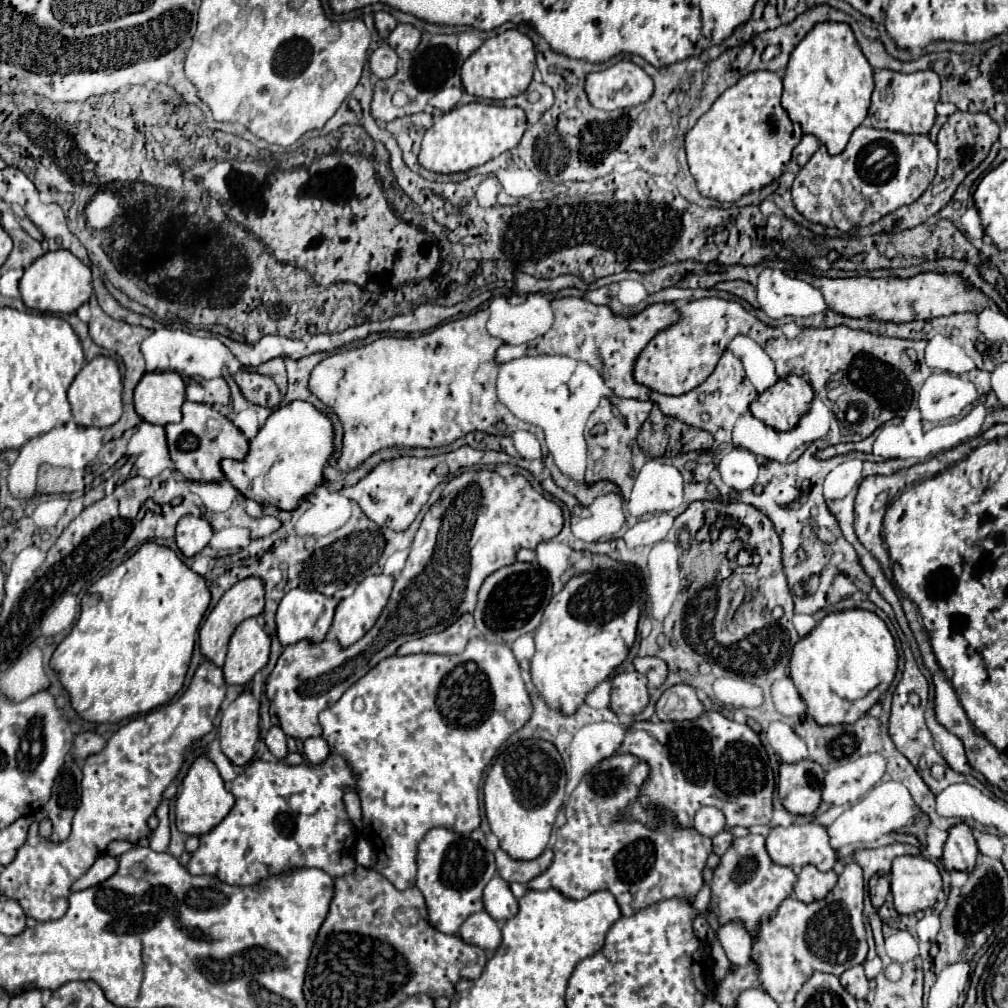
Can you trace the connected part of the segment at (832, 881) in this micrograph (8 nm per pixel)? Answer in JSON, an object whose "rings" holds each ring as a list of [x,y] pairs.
{"rings":[[[806,865],[806,867],[802,867],[802,871],[798,875],[794,895],[802,903],[820,901],[832,891],[832,887],[836,885],[836,879],[838,879],[838,875],[834,871],[822,873],[814,865]]]}

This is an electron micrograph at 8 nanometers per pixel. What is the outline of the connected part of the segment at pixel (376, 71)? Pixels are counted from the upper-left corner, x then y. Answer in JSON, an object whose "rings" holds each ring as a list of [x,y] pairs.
{"rings":[[[382,43],[370,57],[370,71],[376,79],[388,79],[396,73],[398,65],[398,55],[388,43]]]}

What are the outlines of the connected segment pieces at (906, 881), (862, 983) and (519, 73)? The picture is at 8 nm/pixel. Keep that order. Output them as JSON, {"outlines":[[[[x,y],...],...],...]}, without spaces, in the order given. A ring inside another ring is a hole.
{"outlines":[[[[906,855],[894,859],[890,887],[894,909],[900,915],[912,915],[936,903],[936,897],[942,889],[942,877],[930,859],[922,855]]],[[[856,965],[840,975],[842,987],[854,997],[854,999],[866,999],[868,997],[868,979],[864,975],[864,967]]],[[[508,29],[496,37],[486,39],[482,47],[466,59],[466,63],[462,65],[462,83],[466,93],[474,97],[504,101],[522,95],[528,89],[534,67],[536,67],[536,57],[530,37],[520,33],[518,29]]]]}

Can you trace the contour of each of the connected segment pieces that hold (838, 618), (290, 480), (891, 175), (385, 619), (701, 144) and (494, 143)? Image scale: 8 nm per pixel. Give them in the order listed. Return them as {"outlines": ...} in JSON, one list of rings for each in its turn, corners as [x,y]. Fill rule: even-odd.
{"outlines":[[[[860,609],[826,615],[812,633],[794,645],[790,659],[790,677],[808,707],[808,715],[820,725],[846,725],[866,715],[868,709],[880,701],[880,695],[892,685],[896,669],[898,651],[886,623],[876,613]]],[[[292,401],[276,409],[260,433],[250,441],[246,459],[222,461],[226,479],[248,499],[282,511],[294,511],[318,485],[324,483],[324,467],[334,453],[334,425],[312,403]]],[[[860,125],[846,145],[844,153],[828,155],[826,147],[820,147],[812,159],[800,169],[796,181],[792,185],[794,207],[800,215],[804,215],[812,223],[820,223],[824,227],[836,227],[840,231],[850,231],[852,227],[866,227],[880,221],[884,215],[914,203],[926,187],[932,183],[936,175],[938,149],[926,135],[906,135],[894,131],[874,129],[870,125]]],[[[488,469],[464,471],[454,477],[446,485],[438,507],[440,517],[424,515],[406,567],[394,581],[388,605],[360,641],[348,649],[342,649],[336,639],[324,639],[316,645],[300,641],[282,651],[264,689],[288,737],[302,741],[320,737],[318,713],[324,707],[336,703],[348,687],[382,659],[392,657],[406,641],[440,633],[460,619],[460,615],[474,613],[476,595],[484,579],[500,567],[512,565],[518,549],[536,549],[538,543],[556,537],[564,523],[562,509],[536,493],[522,475],[500,477]]],[[[754,71],[726,89],[698,123],[686,133],[690,173],[702,197],[734,203],[750,191],[758,191],[778,179],[792,149],[802,139],[800,125],[792,123],[780,105],[782,79],[772,71]]],[[[468,103],[444,113],[424,135],[420,165],[434,173],[460,173],[472,167],[480,167],[490,159],[496,159],[504,151],[514,149],[526,129],[526,115],[518,107],[498,107],[488,103]]]]}

